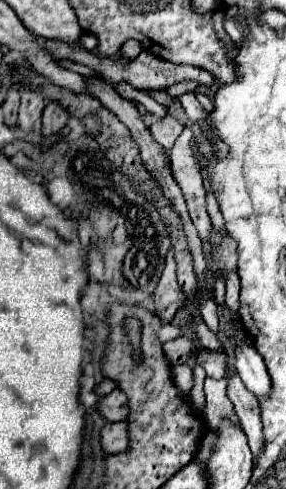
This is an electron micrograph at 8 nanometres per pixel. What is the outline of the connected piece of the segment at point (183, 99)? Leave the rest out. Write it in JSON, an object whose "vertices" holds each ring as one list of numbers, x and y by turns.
{"vertices":[[183,93,183,95,179,95,179,103,183,105,183,109,185,109,185,113,187,113,187,117,193,121,193,123,197,123,201,129,207,129,207,125,203,123,203,119,207,117,207,113,203,111,203,107,199,105,199,101,197,101,197,97,195,97,195,93]]}

